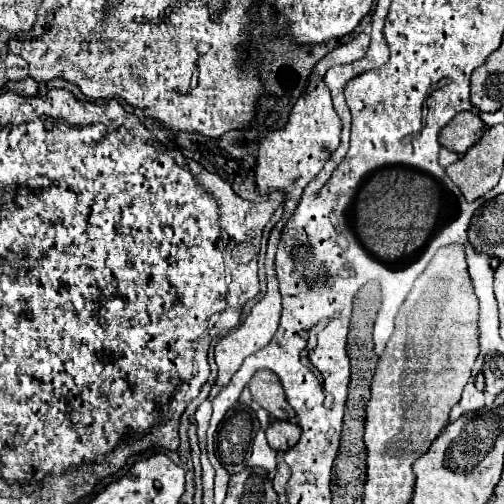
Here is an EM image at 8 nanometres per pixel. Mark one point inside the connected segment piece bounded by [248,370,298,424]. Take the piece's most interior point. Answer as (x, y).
(266, 388)

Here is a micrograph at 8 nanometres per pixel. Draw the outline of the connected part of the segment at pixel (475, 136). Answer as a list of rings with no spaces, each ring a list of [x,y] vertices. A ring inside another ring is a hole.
[[[460,112],[446,128],[442,128],[440,144],[456,154],[464,154],[482,138],[484,130],[486,124],[476,112]]]

